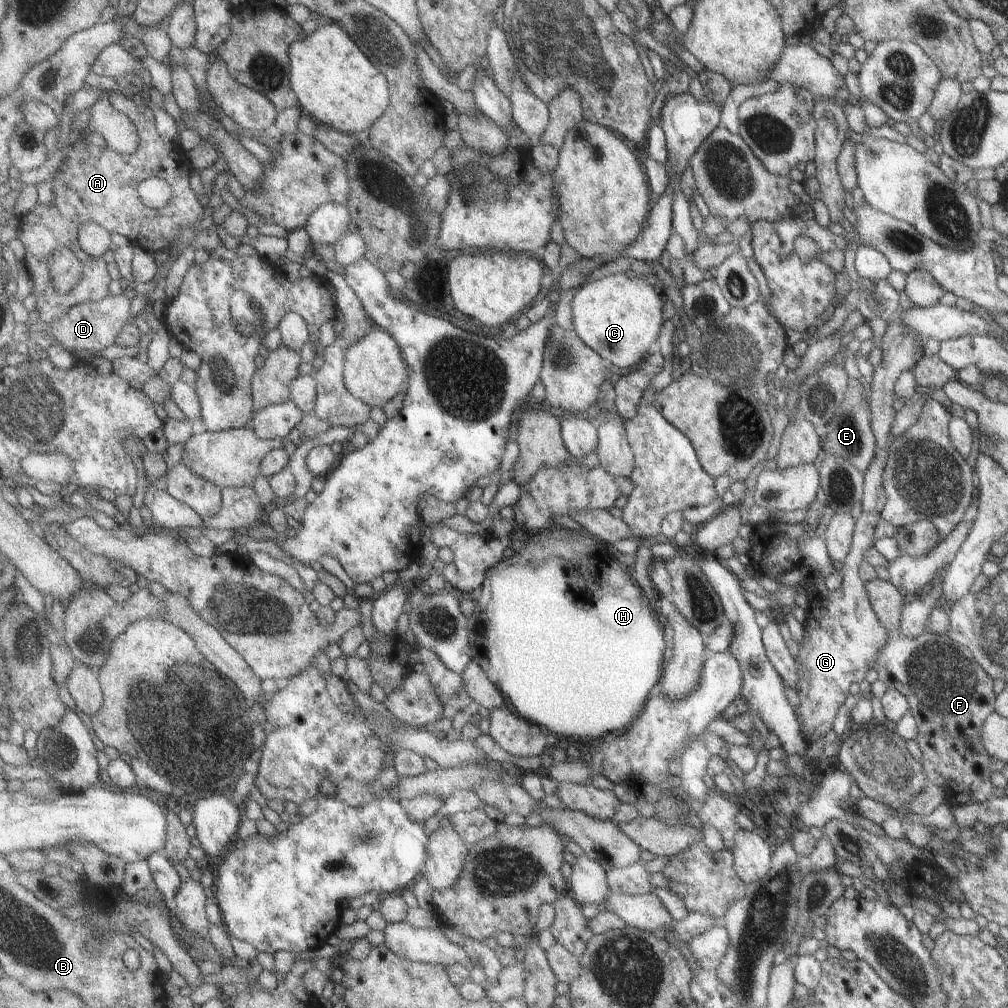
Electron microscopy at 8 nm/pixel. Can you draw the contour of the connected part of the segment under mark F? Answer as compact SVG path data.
M929 630L912 639L890 632L888 641L878 651L870 668L877 672L877 680L887 689L898 690L905 697L908 713L917 723L913 739L921 752L918 762L922 766L926 782L939 784L939 776L949 780L949 791L946 792L944 802L952 808L963 803L982 803L993 798L994 786L989 781L989 775L993 771L989 767L989 755L980 741L980 728L988 714L994 711L995 695L991 690L992 678L980 666L976 666L969 648L962 644L956 645L946 634L938 635Z

